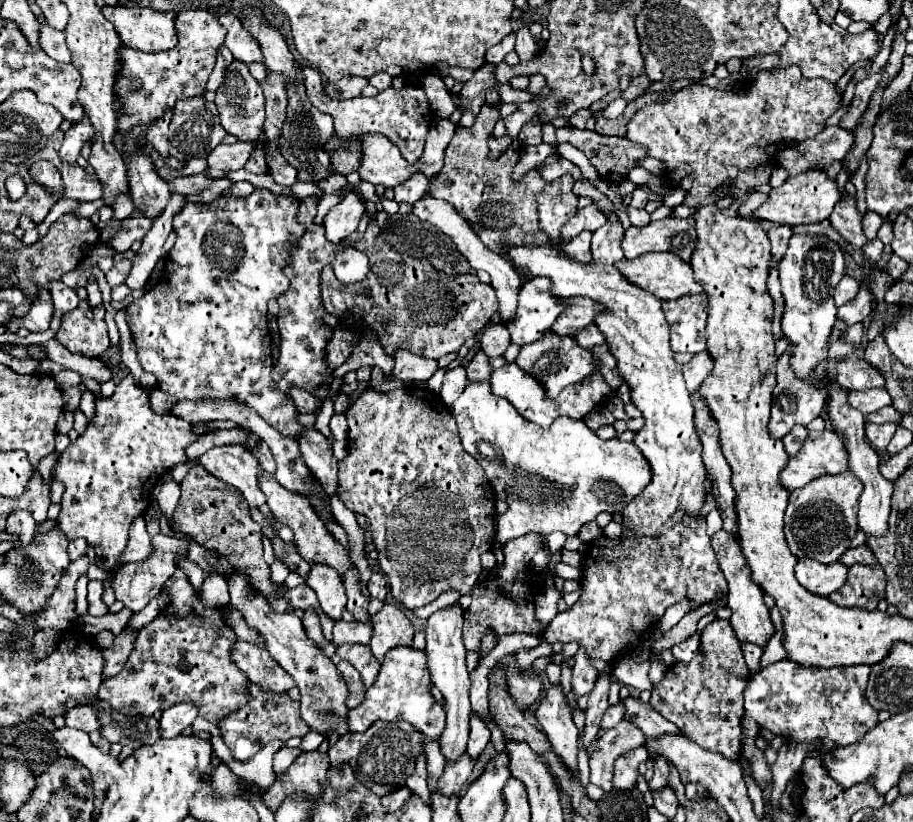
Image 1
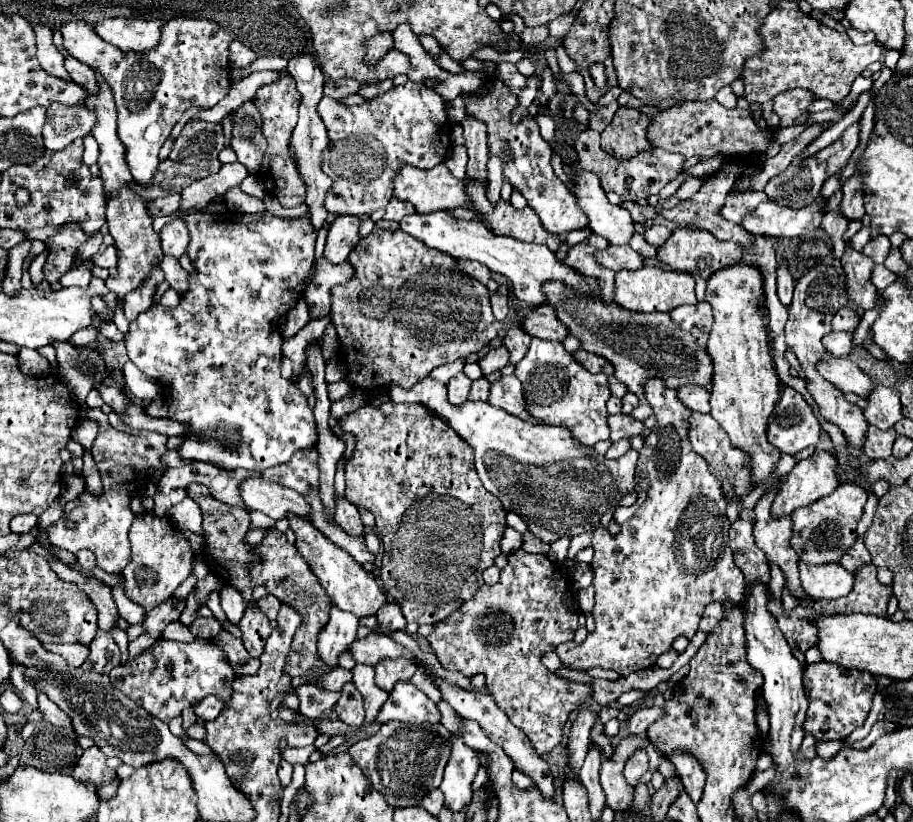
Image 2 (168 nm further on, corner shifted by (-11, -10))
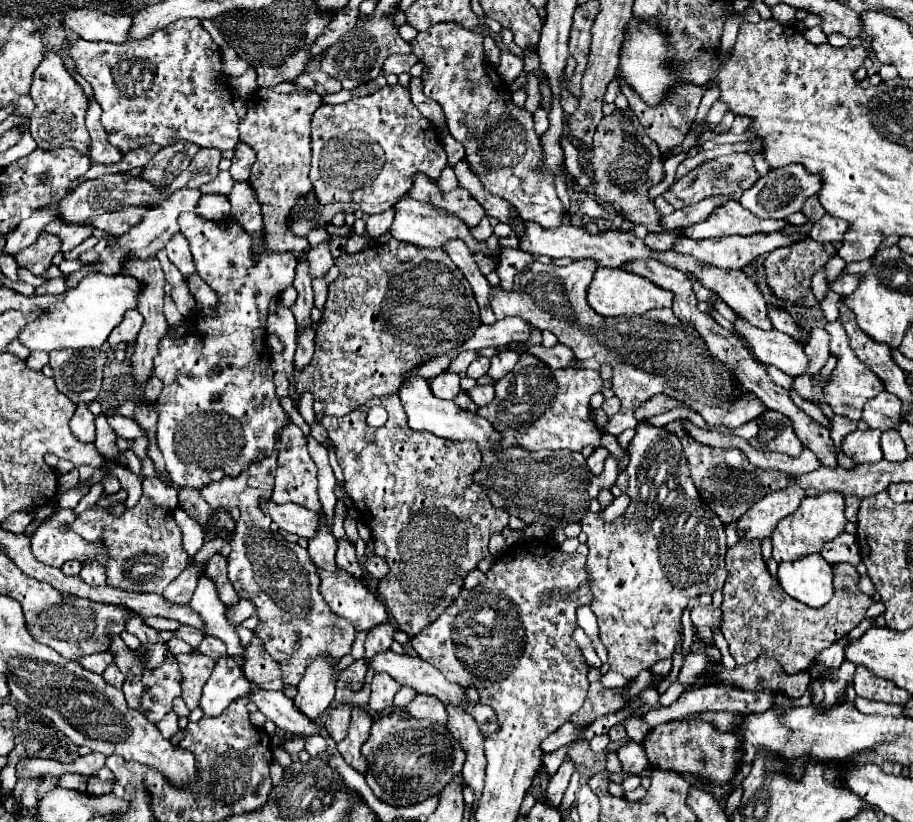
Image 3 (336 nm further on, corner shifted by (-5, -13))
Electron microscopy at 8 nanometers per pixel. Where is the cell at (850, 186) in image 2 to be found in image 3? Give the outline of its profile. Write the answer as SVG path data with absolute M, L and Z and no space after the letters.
M825 214L817 224L813 224L809 236L813 240L819 240L819 242L837 242L843 238L847 230L847 222L845 220L839 220L839 218L831 218L829 214Z

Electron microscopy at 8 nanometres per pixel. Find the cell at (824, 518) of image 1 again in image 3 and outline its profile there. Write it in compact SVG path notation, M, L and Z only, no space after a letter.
M827 492L813 498L803 498L801 506L787 518L783 518L771 534L773 558L777 562L793 562L807 554L815 554L825 542L831 542L845 530L845 496L839 492Z

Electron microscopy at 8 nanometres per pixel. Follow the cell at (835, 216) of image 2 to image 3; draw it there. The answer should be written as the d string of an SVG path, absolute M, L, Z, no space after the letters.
M821 268L815 274L813 282L811 282L811 290L813 290L813 296L817 298L817 302L821 302L825 298L825 294L827 294L827 282L825 282L825 274L823 272L825 272L825 268Z

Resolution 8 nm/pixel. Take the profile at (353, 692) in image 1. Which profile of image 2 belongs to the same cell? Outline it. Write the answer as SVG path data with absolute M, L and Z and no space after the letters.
M347 681L341 689L341 697L335 705L335 711L339 719L351 727L361 727L365 721L365 709L363 709L363 699L357 687L353 687L353 681Z

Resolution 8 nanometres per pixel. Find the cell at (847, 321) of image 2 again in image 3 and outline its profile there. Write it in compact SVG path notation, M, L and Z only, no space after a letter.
M829 322L825 324L825 330L831 334L831 354L837 358L837 366L833 370L831 382L823 388L825 394L825 402L833 408L835 414L847 416L851 420L859 420L863 414L863 406L867 400L875 398L879 392L883 392L883 384L879 382L879 376L873 374L873 370L867 370L867 366L863 366L863 362L859 362L859 358L855 356L855 352L849 346L849 338L841 326L841 322Z

